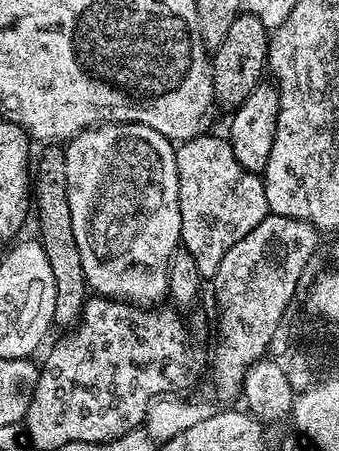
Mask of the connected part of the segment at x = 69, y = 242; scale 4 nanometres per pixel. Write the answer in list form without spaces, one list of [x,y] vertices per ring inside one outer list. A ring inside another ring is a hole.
[[[46,144],[41,147],[42,155],[36,158],[36,210],[38,206],[37,241],[48,256],[52,276],[56,280],[56,312],[54,326],[66,332],[78,325],[82,309],[88,297],[88,287],[84,276],[84,264],[80,260],[80,247],[72,232],[72,212],[68,212],[68,172],[66,152],[61,145]],[[38,162],[38,170],[37,170]],[[38,194],[38,202],[37,202]]]

